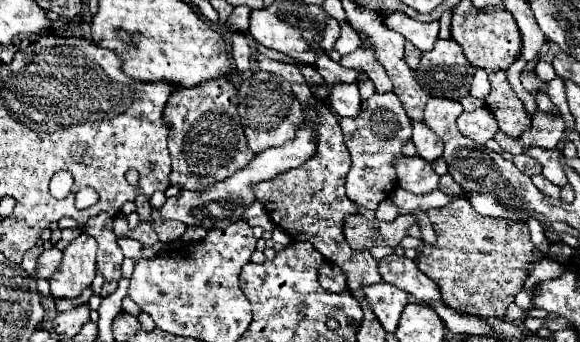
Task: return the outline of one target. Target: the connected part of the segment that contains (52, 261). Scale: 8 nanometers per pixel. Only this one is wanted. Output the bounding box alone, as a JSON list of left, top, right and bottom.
[36,246,62,280]

